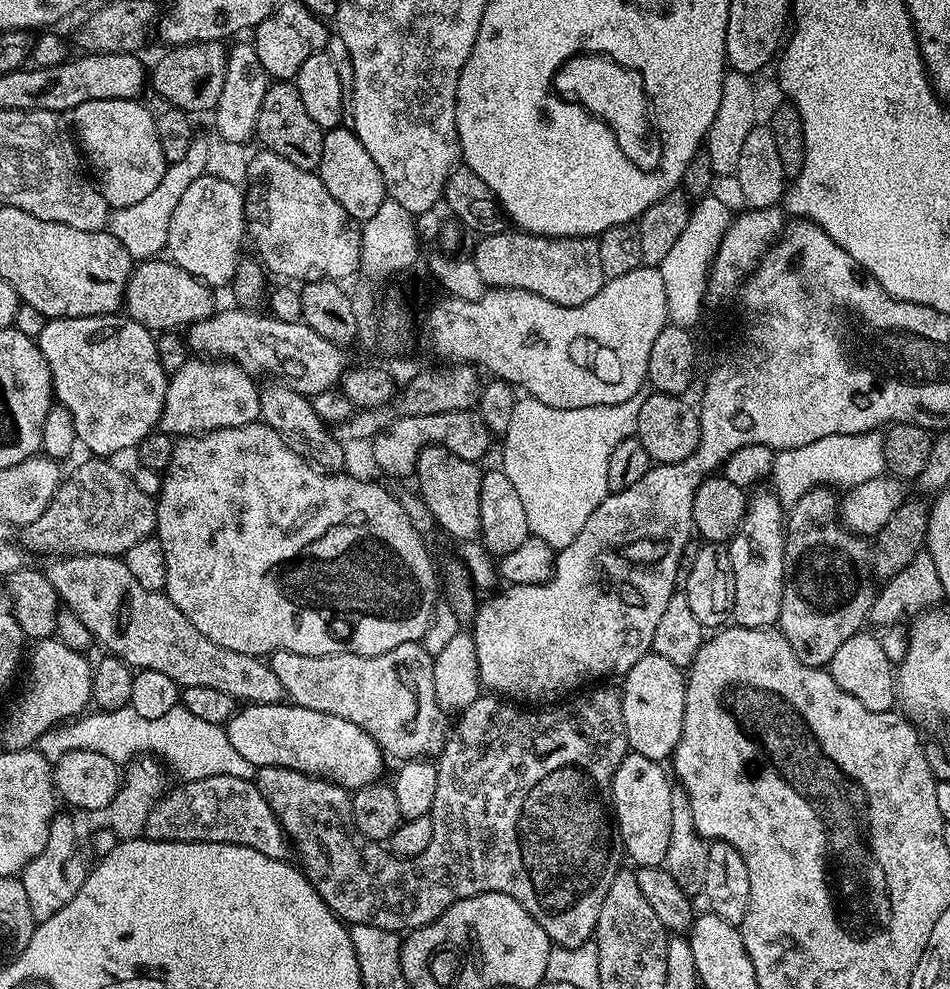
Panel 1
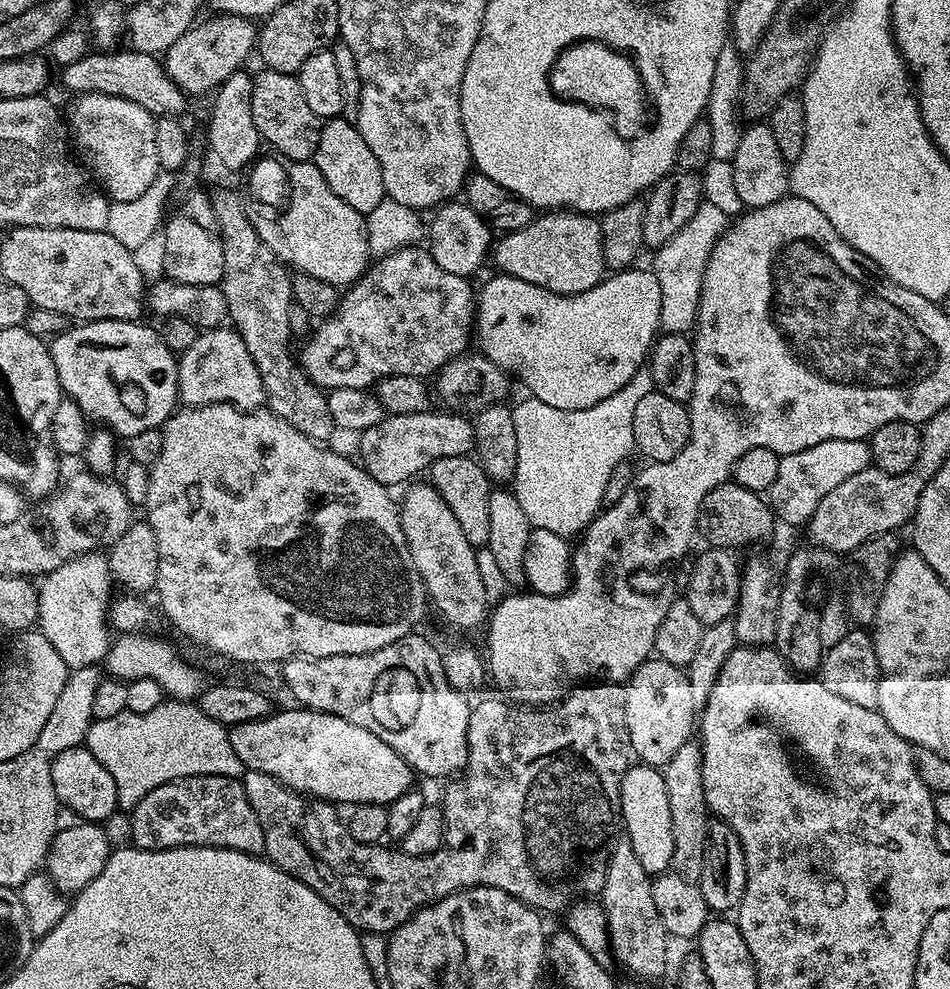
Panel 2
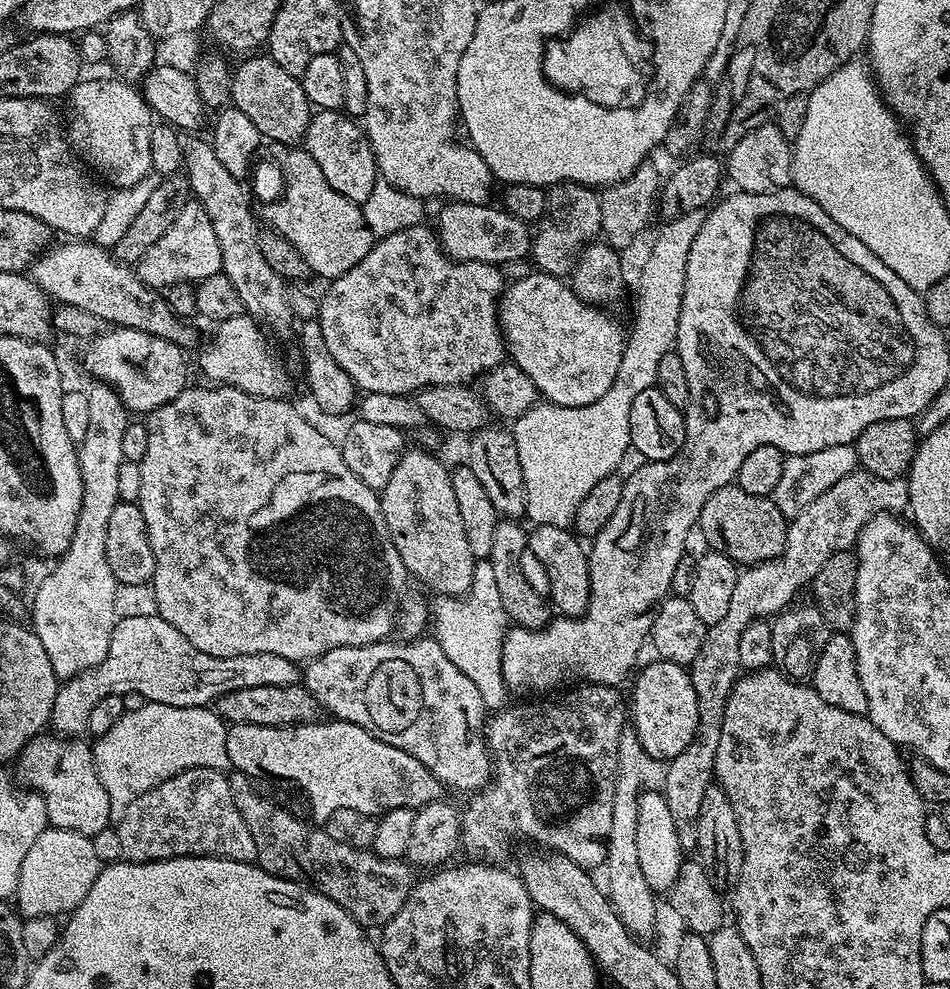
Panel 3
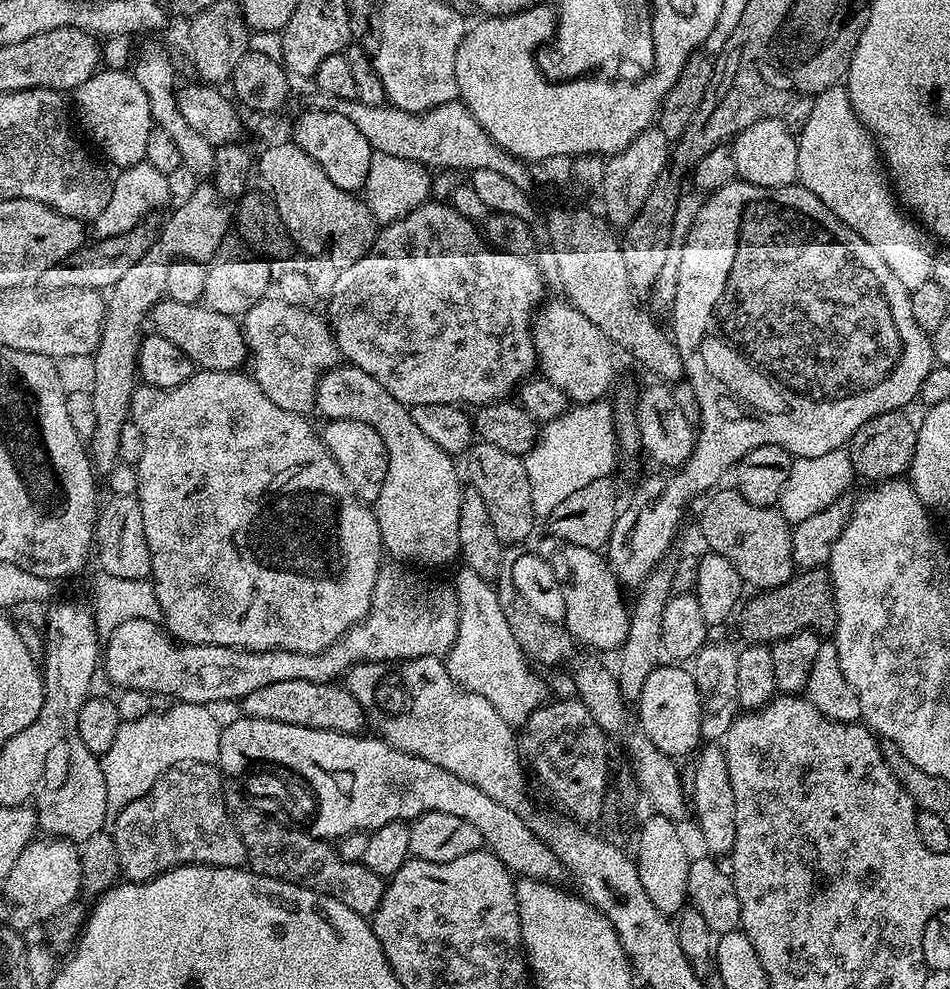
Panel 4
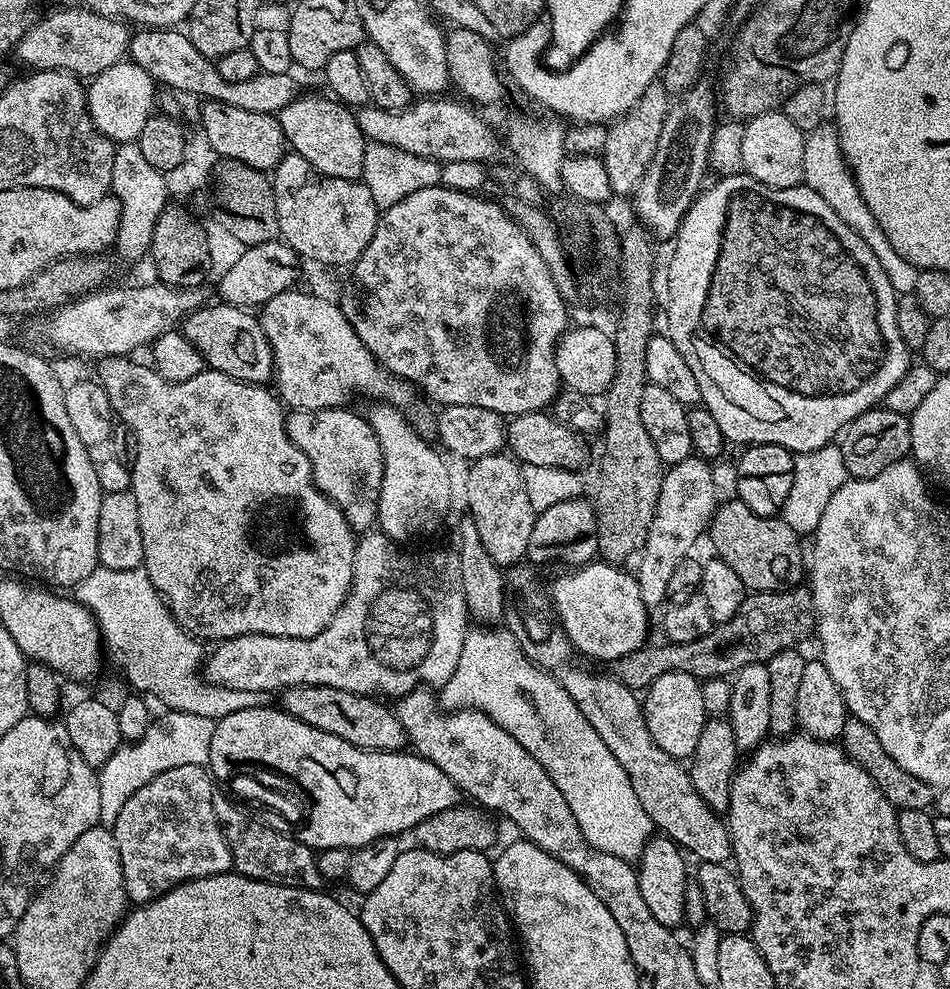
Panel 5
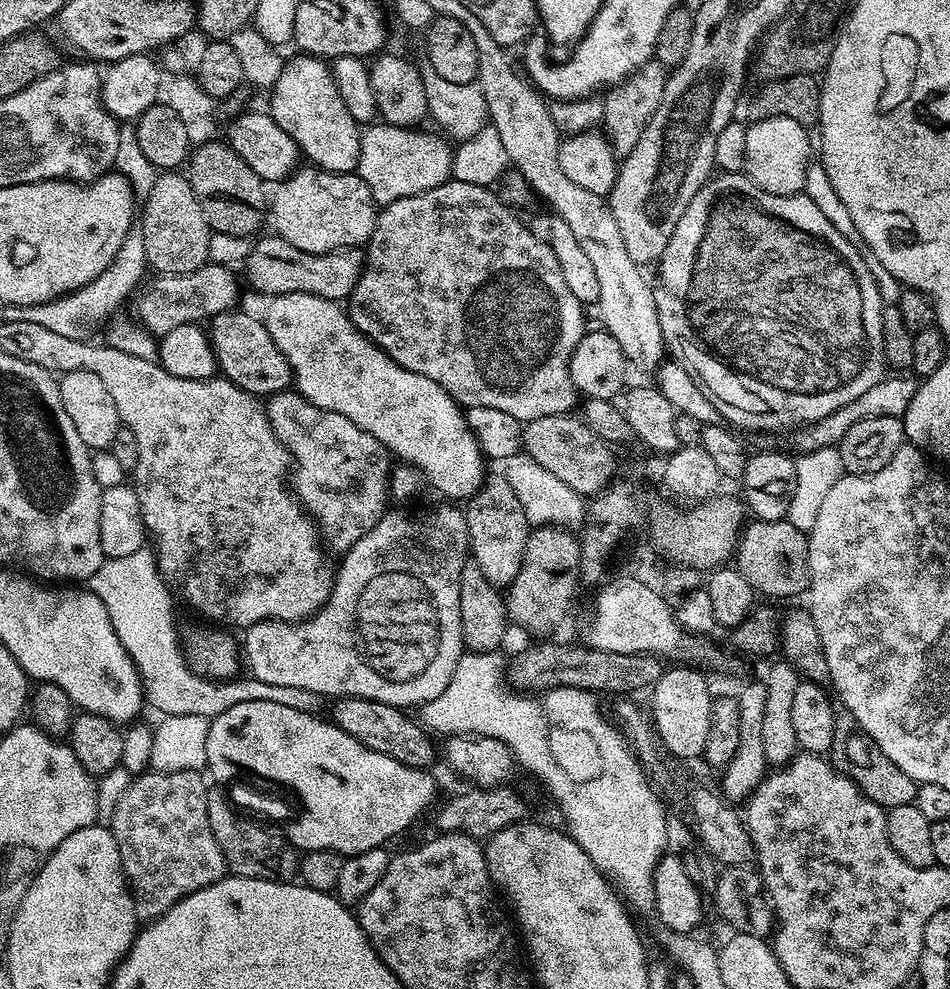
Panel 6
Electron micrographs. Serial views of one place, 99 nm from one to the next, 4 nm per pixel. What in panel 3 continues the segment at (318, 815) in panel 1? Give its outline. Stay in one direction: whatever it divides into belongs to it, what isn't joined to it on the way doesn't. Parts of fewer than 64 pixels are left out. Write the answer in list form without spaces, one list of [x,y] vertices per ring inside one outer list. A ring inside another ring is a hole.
[[[581,684],[575,690],[565,691],[565,696],[557,695],[555,698],[540,698],[535,702],[516,702],[513,708],[504,706],[493,711],[486,720],[486,743],[492,758],[492,779],[487,788],[480,789],[471,797],[468,809],[462,812],[462,848],[468,851],[473,861],[500,862],[508,852],[508,843],[512,836],[525,836],[533,840],[533,845],[544,850],[560,852],[570,858],[578,866],[589,870],[596,870],[603,865],[606,858],[606,846],[610,834],[610,813],[614,806],[614,782],[618,770],[618,738],[626,727],[626,700],[620,697],[621,689],[610,684]],[[232,770],[227,777],[234,806],[238,806],[238,814],[242,814],[242,822],[254,838],[256,864],[263,872],[321,892],[368,930],[383,929],[402,910],[402,902],[406,902],[414,883],[413,865],[404,860],[383,860],[369,849],[355,848],[347,839],[323,832],[323,827],[307,819],[299,820],[294,813],[267,800],[245,772]]]

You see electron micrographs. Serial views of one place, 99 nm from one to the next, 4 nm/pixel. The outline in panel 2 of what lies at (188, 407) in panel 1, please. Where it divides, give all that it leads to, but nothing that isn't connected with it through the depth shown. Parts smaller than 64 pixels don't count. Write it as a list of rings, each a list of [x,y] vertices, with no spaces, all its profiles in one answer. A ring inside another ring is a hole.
[[[231,326],[209,328],[201,331],[199,338],[179,357],[178,390],[180,400],[188,406],[202,406],[203,404],[233,404],[236,408],[256,410],[265,403],[262,378],[258,374],[258,366],[254,358],[250,358],[250,350],[246,350],[246,342],[240,333]]]

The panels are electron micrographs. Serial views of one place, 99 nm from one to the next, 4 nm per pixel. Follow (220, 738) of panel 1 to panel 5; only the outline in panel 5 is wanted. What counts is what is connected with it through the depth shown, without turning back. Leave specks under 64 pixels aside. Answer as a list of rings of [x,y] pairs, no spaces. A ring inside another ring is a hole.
[[[169,711],[168,716],[161,720],[153,719],[148,725],[146,734],[142,738],[126,742],[121,748],[108,759],[101,768],[98,769],[98,779],[100,781],[100,824],[106,828],[112,828],[118,818],[118,810],[126,806],[130,794],[142,790],[146,782],[153,780],[158,774],[166,770],[174,770],[174,766],[186,766],[187,764],[207,765],[210,754],[210,738],[214,738],[215,723],[210,718],[201,718],[199,714],[186,714],[185,712]]]

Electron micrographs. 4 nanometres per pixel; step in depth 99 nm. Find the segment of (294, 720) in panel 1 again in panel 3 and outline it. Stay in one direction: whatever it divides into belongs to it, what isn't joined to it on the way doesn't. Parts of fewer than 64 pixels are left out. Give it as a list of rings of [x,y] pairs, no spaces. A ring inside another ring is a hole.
[[[329,719],[325,722],[317,722],[314,724],[295,724],[292,728],[279,728],[278,726],[242,726],[241,724],[231,725],[226,734],[226,754],[228,755],[228,763],[237,772],[245,772],[247,776],[252,777],[253,781],[260,780],[277,780],[280,784],[289,784],[292,788],[297,788],[302,795],[308,799],[308,808],[312,811],[311,819],[316,822],[324,822],[320,820],[328,820],[335,812],[352,812],[356,816],[370,816],[379,818],[390,810],[398,810],[399,808],[418,809],[424,804],[434,804],[441,799],[440,791],[442,785],[440,779],[434,774],[430,774],[430,770],[426,770],[426,766],[422,766],[422,762],[418,762],[418,758],[414,758],[410,754],[406,754],[406,750],[398,750],[394,746],[390,746],[386,742],[382,742],[378,738],[374,738],[366,730],[362,730],[358,726],[348,724],[345,720]]]

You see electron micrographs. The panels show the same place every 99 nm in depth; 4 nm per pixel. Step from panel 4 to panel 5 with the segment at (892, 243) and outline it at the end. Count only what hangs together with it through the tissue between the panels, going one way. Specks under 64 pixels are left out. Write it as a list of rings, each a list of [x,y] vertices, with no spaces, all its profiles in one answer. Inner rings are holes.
[[[832,134],[822,137],[821,140],[812,139],[816,138],[808,138],[804,142],[803,181],[807,187],[813,188],[822,198],[826,198],[826,202],[836,211],[838,218],[842,218],[842,222],[849,224],[870,245],[872,251],[886,261],[888,272],[894,271],[895,268],[904,267],[908,261],[893,248],[888,237],[885,236],[883,228],[880,227],[879,220],[865,206],[860,188],[856,184],[855,175],[850,171],[848,163],[844,160],[844,155],[840,152],[839,139]]]

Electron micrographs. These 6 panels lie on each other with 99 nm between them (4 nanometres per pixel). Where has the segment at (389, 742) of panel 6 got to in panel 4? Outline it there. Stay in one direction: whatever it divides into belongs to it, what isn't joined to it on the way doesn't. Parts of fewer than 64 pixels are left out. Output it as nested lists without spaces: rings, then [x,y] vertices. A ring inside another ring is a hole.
[[[289,678],[286,682],[270,682],[270,686],[258,686],[238,702],[239,711],[250,718],[266,718],[266,722],[286,722],[290,726],[306,726],[310,730],[326,730],[354,736],[363,733],[366,717],[358,698],[339,683],[306,682],[306,678]]]

